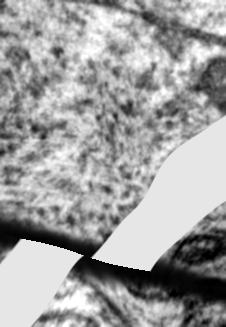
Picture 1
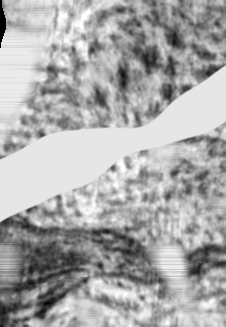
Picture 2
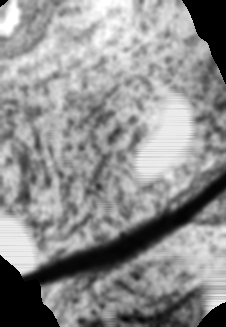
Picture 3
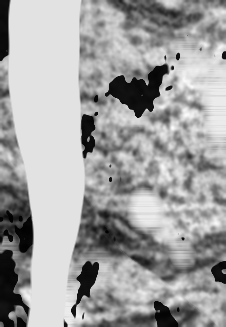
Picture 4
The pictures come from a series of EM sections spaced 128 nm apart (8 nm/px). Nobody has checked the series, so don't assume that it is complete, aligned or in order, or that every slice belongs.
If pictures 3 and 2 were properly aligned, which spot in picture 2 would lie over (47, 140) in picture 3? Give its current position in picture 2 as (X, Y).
(164, 63)

